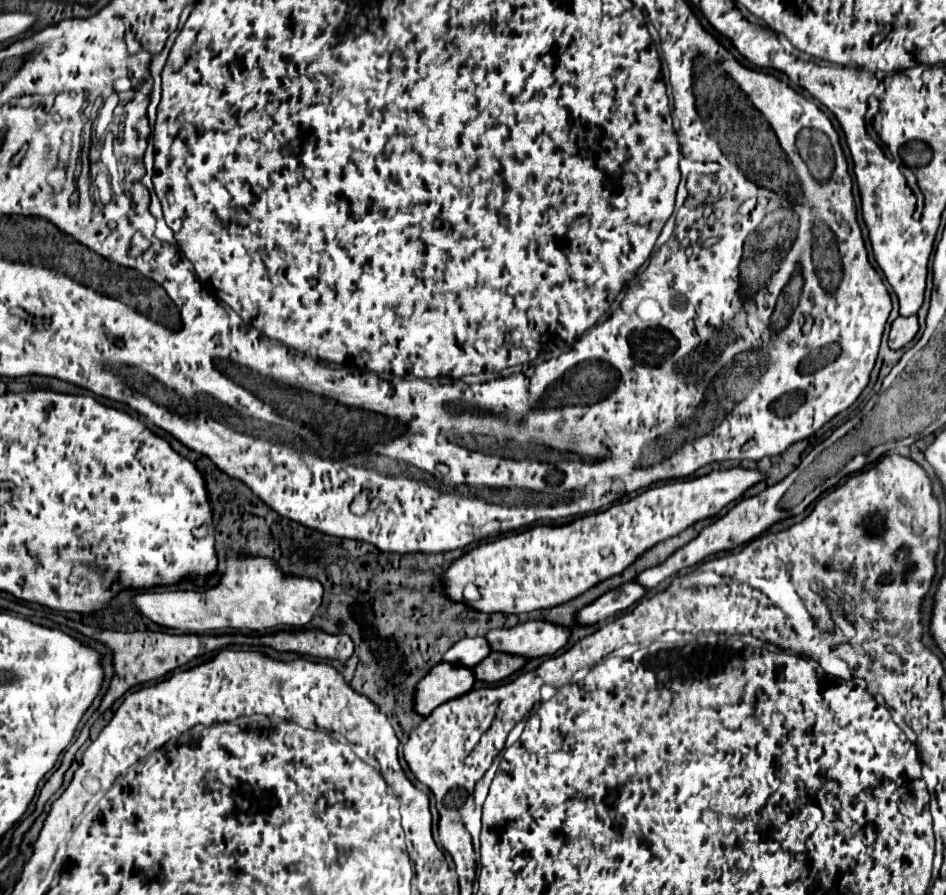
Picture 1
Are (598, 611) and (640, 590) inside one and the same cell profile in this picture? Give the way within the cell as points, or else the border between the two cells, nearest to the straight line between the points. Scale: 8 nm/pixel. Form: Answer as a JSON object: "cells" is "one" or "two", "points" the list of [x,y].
{"cells":"one","points":[[613,606]]}

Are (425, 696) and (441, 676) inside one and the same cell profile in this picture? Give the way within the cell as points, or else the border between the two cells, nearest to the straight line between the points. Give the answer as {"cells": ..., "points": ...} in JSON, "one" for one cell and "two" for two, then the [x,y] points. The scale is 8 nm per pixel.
{"cells":"one","points":[[435,685]]}

